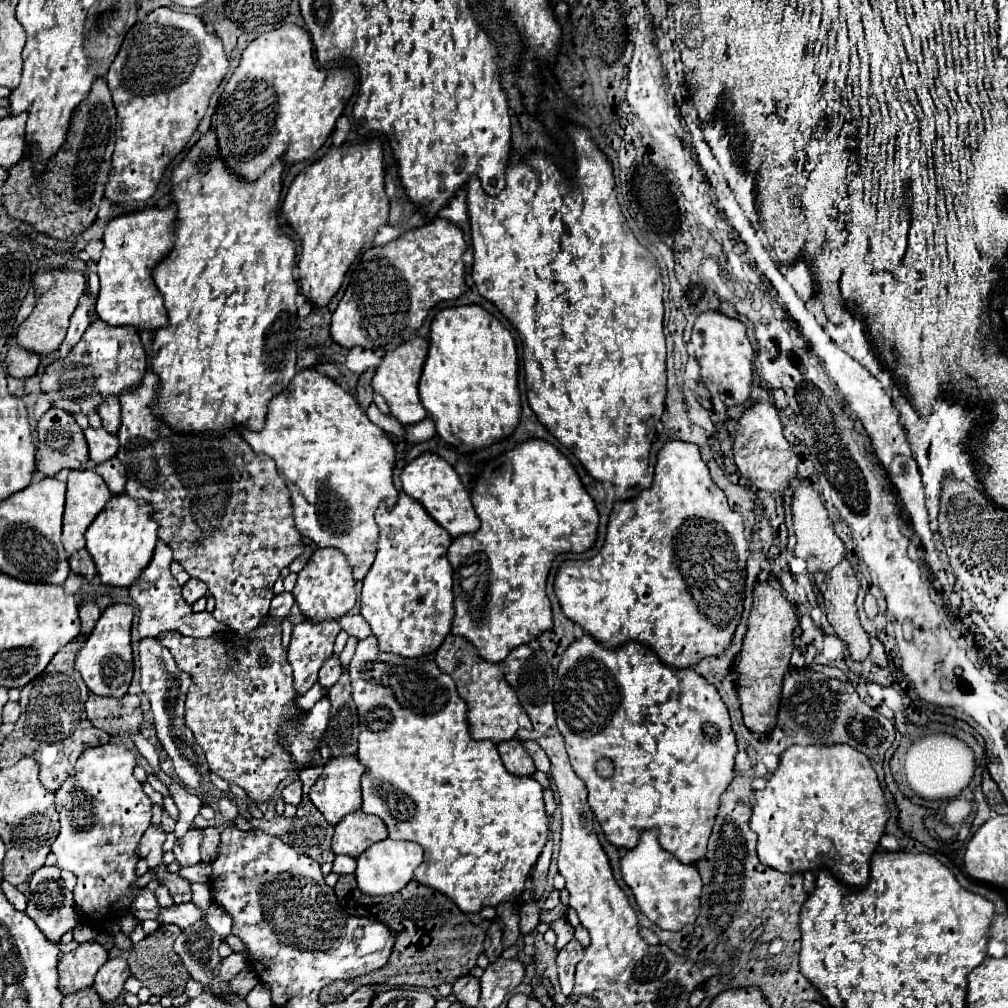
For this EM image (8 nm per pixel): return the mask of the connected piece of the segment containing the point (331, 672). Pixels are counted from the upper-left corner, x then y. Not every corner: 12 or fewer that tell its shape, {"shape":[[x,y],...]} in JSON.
{"shape":[[336,656],[324,662],[320,670],[320,684],[324,696],[342,674]]}

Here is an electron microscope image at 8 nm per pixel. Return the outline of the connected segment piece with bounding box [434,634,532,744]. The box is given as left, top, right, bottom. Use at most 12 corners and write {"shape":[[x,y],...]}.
{"shape":[[448,634],[434,660],[466,700],[470,734],[532,728],[502,666]]}

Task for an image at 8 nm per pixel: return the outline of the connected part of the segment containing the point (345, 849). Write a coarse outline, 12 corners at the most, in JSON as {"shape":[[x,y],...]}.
{"shape":[[362,810],[336,824],[334,854],[358,858],[388,838],[378,816]]}

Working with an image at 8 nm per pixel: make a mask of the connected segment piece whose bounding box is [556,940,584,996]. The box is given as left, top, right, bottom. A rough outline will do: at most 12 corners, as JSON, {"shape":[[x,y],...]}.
{"shape":[[578,940],[558,952],[558,976],[562,994],[570,996],[574,968],[584,956]]}

